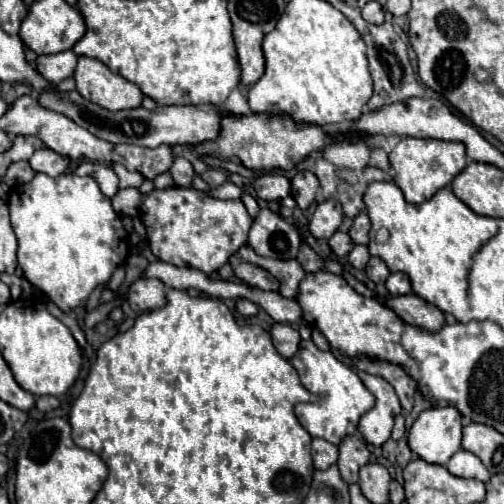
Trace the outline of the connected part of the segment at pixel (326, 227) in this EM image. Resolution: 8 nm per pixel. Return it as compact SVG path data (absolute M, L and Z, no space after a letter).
M326 199L316 205L316 211L308 223L308 229L316 239L328 239L338 231L342 219L344 219L344 213L338 201Z

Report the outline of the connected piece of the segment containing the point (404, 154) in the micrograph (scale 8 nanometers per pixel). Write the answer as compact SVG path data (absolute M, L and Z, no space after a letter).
M404 137L390 153L390 165L394 169L394 183L402 189L408 203L424 203L428 201L438 189L448 187L452 179L466 167L466 147L454 141L440 141L440 139L418 139L418 137Z

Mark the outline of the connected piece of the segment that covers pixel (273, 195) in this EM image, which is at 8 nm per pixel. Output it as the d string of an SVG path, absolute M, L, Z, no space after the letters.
M266 173L256 179L254 189L256 189L256 195L264 201L278 201L290 195L290 181L284 175Z

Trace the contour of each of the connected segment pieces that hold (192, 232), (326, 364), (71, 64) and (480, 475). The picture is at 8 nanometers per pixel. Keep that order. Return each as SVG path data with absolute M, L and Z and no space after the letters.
M170 187L164 191L154 189L152 193L144 195L140 205L140 219L148 233L148 245L160 261L172 263L176 267L194 267L206 275L214 275L224 263L228 263L228 259L242 245L246 245L248 231L252 225L252 217L248 215L242 201L214 199L198 189L182 189L182 187Z
M302 341L298 353L290 359L290 363L298 371L302 385L310 393L318 395L316 403L304 403L294 409L298 421L312 437L322 437L338 445L342 437L348 437L358 429L360 417L374 407L374 395L364 387L360 377L348 365L338 361L332 353L320 351L312 341Z
M62 51L62 53L54 53L54 55L38 55L36 69L46 81L58 85L60 81L74 75L76 61L78 61L78 57L74 55L74 51Z
M460 449L454 457L450 457L450 461L446 463L446 469L462 479L480 479L480 481L488 481L490 479L490 471L482 465L482 461L478 461L478 457L470 451Z

